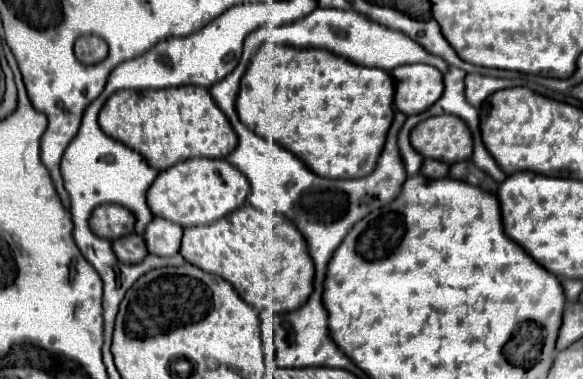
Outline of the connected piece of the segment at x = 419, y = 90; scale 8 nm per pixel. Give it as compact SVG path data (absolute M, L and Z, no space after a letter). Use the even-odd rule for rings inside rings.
M428 64L398 66L390 72L396 82L394 106L406 116L420 114L440 100L444 92L444 80L438 68Z

